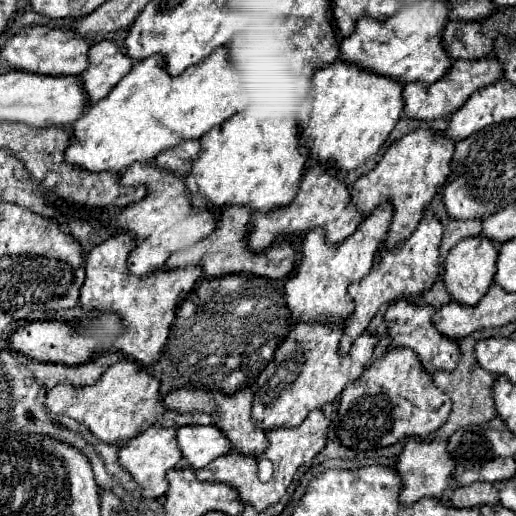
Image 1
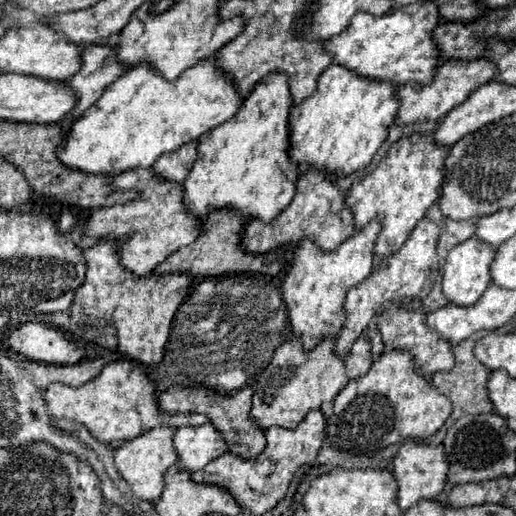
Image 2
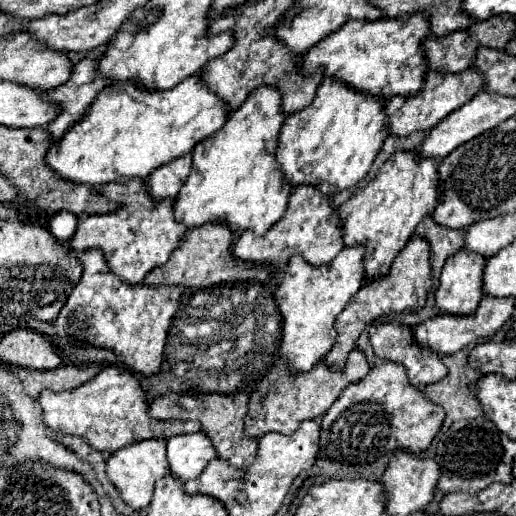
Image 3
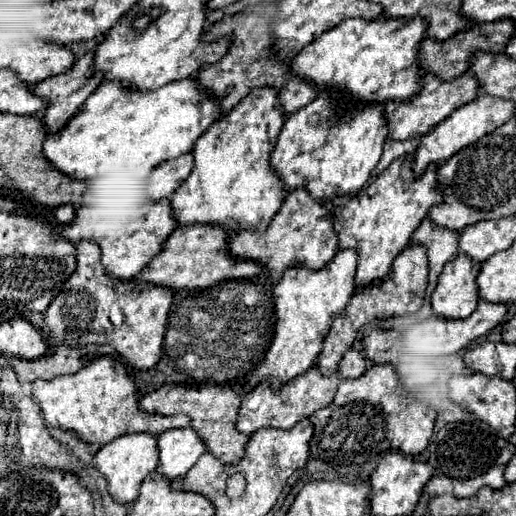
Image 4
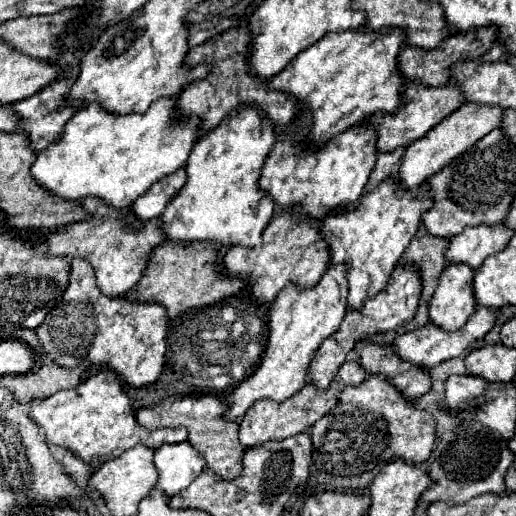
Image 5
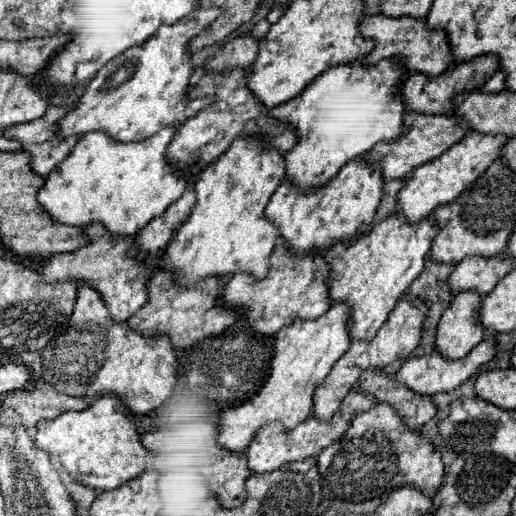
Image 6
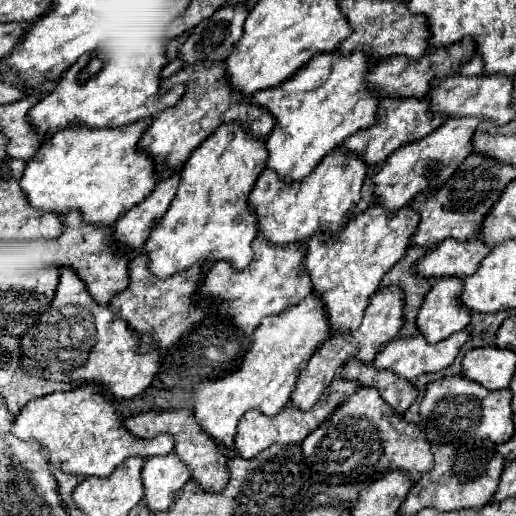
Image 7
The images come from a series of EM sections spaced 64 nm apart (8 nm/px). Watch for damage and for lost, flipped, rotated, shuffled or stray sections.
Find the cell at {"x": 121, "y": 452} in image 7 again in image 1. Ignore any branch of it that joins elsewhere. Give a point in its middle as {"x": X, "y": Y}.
{"x": 125, "y": 402}

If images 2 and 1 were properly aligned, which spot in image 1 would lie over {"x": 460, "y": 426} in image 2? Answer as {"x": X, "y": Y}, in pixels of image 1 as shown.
{"x": 458, "y": 431}

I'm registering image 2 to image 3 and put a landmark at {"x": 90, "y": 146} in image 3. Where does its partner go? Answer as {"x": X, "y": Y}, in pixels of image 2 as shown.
{"x": 92, "y": 143}

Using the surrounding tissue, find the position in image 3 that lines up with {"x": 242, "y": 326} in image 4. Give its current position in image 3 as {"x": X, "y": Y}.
{"x": 243, "y": 334}

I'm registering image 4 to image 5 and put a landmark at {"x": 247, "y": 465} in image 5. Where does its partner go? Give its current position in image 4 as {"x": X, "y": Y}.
{"x": 242, "y": 457}

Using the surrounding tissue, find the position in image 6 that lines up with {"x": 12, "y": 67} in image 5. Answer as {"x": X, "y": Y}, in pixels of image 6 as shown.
{"x": 25, "y": 86}

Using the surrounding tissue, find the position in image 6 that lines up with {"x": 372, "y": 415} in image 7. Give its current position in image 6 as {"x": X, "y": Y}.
{"x": 383, "y": 436}

